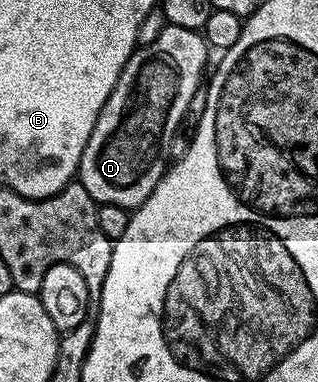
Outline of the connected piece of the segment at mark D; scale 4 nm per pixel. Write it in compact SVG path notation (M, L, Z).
M165 25L162 33L153 42L143 43L133 50L130 60L118 76L116 87L101 108L94 124L94 132L90 132L90 140L82 152L78 181L86 188L86 192L90 192L97 204L120 206L131 212L152 195L169 165L168 149L172 146L172 137L184 122L184 114L194 92L201 89L208 54L210 55L210 47L201 31L169 25Z

